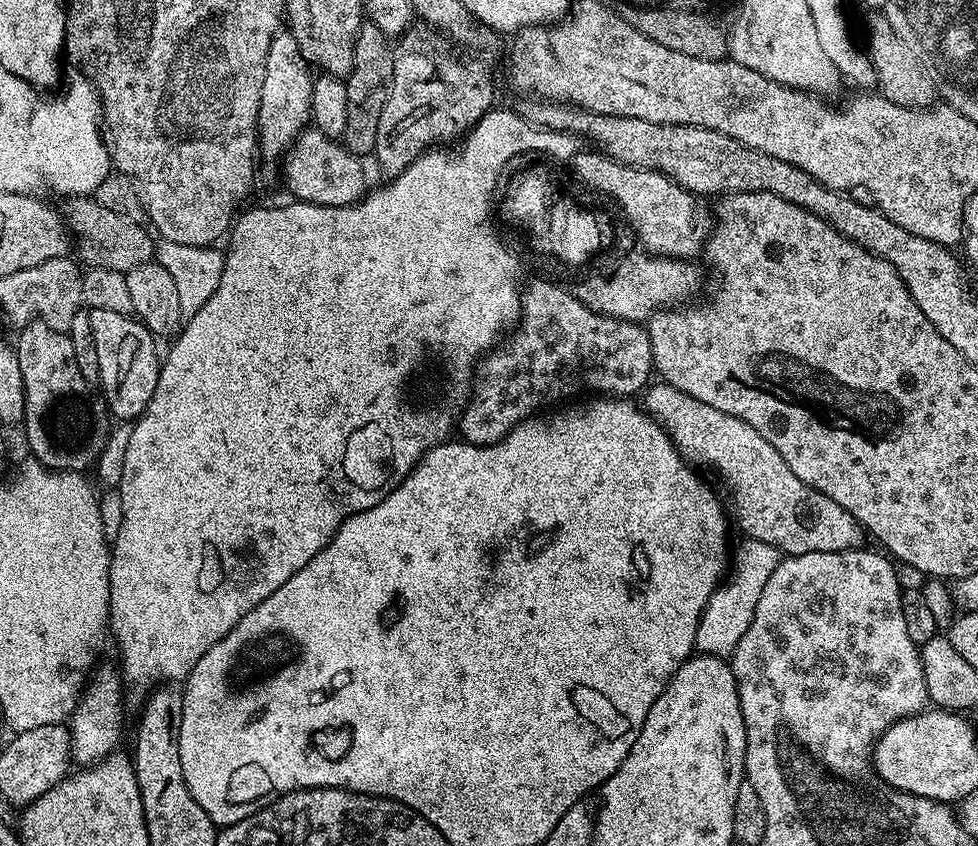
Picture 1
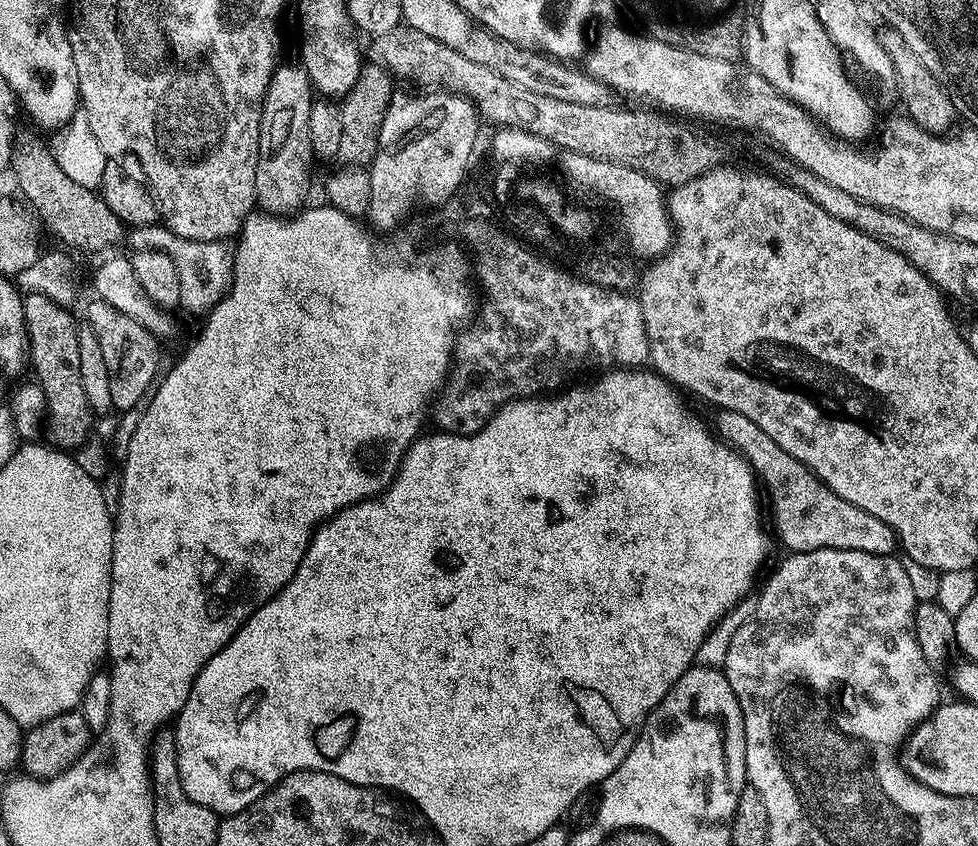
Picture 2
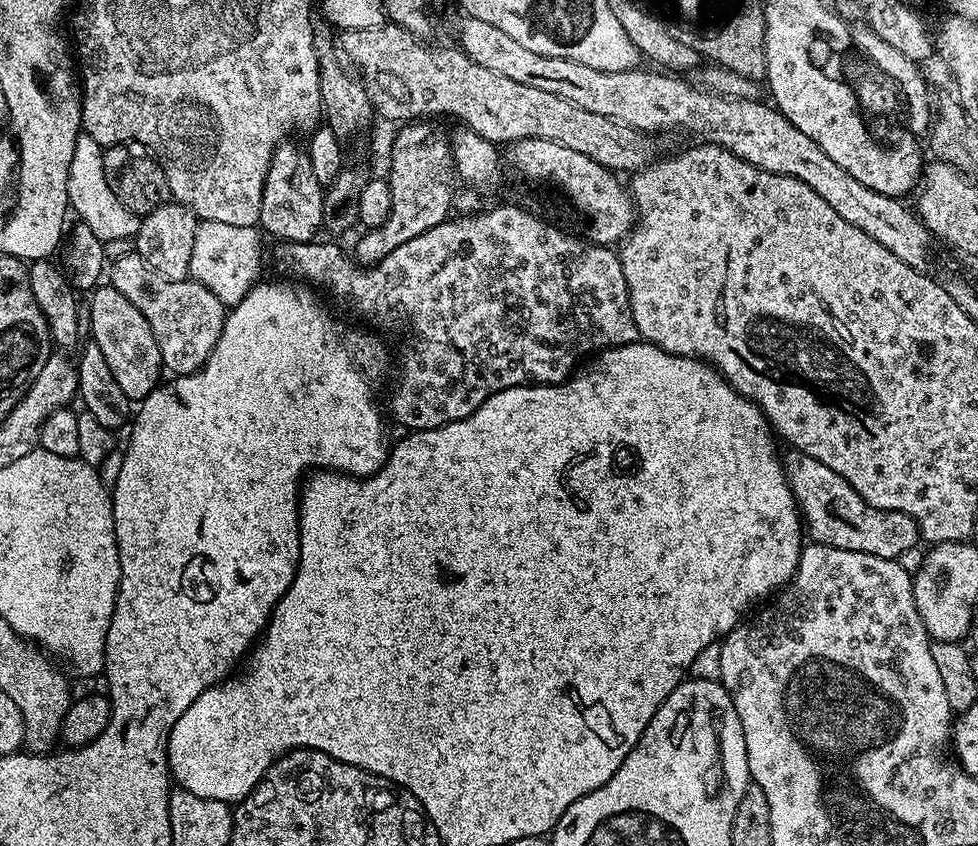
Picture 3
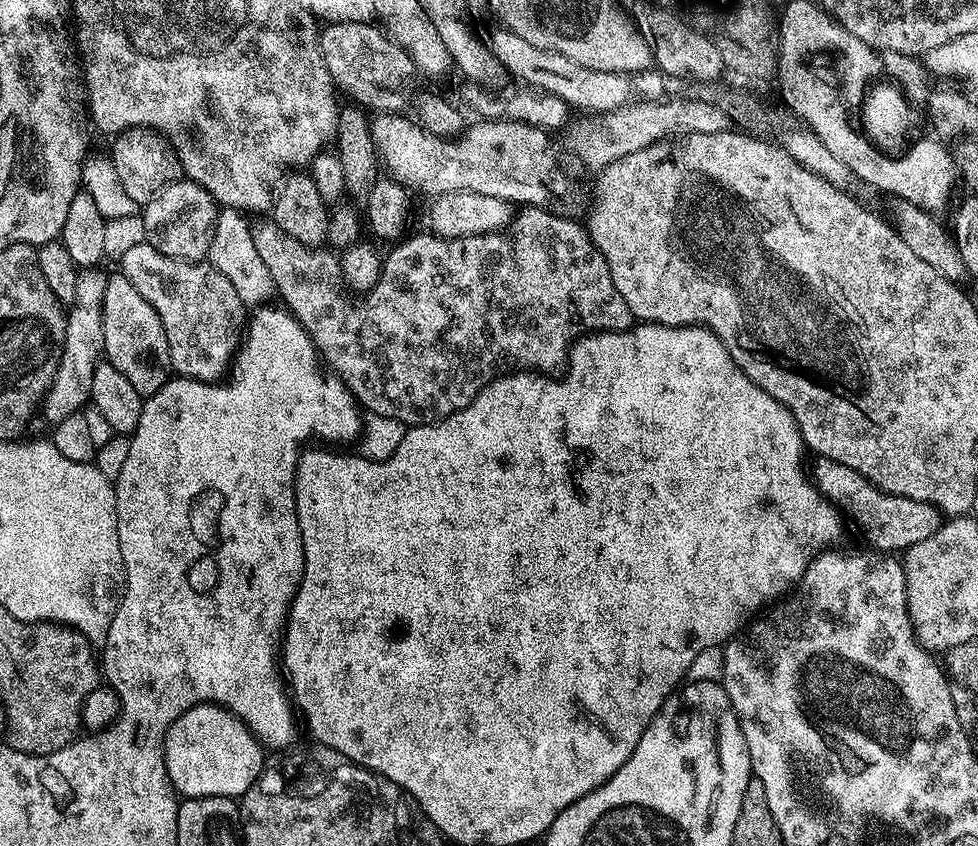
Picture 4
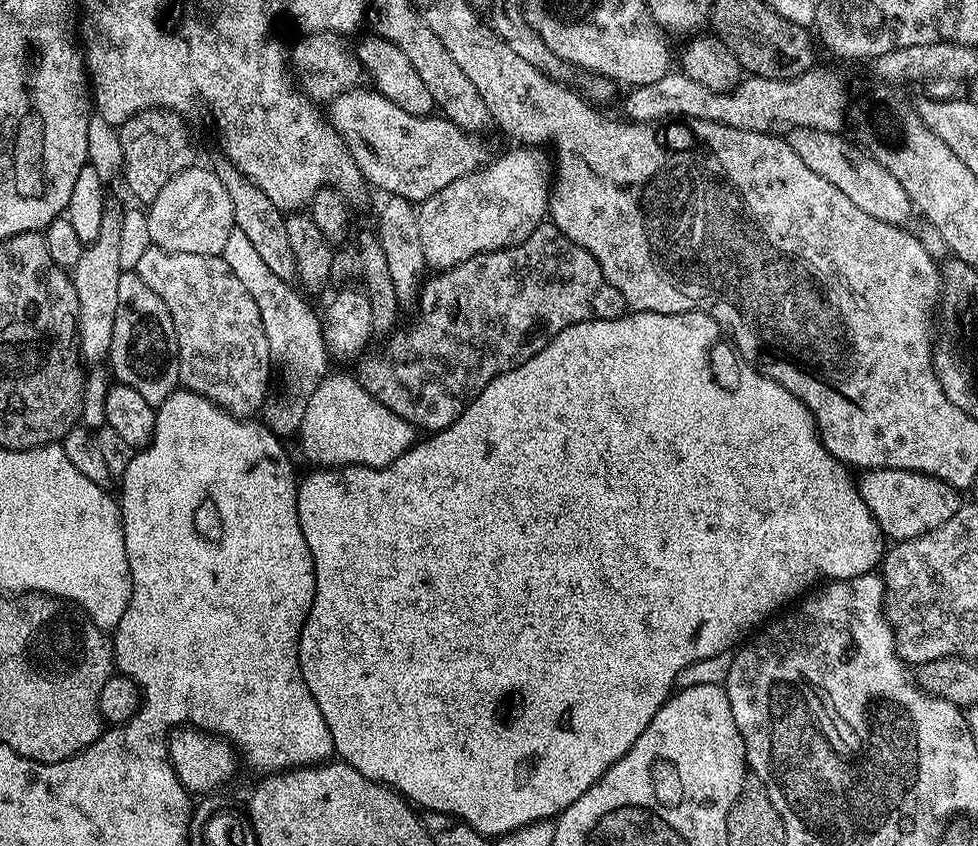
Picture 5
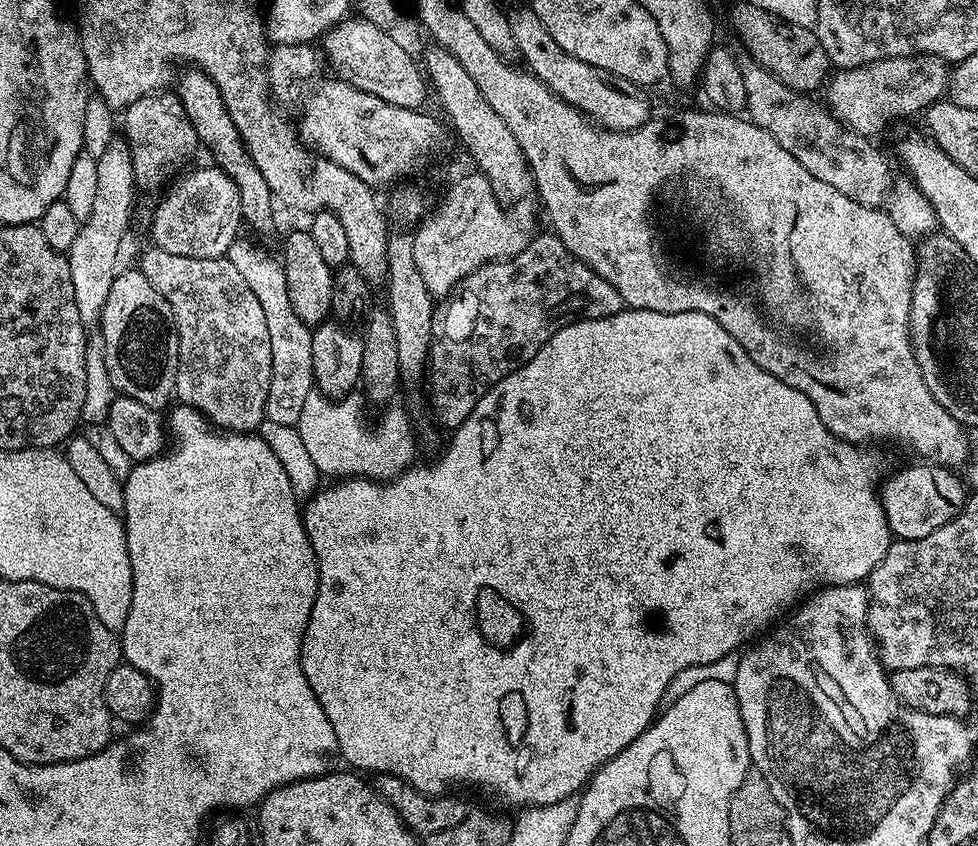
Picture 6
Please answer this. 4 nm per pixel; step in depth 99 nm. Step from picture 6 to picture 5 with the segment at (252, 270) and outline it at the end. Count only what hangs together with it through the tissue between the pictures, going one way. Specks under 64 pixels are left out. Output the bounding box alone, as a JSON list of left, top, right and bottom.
[222,228,330,438]

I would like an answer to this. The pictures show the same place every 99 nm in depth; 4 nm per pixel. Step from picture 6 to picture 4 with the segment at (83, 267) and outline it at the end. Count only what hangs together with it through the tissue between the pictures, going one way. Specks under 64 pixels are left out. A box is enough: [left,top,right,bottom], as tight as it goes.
[42,270,109,426]

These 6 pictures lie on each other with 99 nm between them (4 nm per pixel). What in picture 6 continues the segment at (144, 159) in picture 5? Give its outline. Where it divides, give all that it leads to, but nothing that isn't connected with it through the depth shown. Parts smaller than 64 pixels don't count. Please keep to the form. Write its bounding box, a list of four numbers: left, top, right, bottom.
[123,90,198,189]

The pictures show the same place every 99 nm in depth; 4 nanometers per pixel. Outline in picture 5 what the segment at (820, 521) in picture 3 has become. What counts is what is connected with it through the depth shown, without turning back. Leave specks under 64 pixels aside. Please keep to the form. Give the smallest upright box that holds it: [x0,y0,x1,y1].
[858,468,962,542]

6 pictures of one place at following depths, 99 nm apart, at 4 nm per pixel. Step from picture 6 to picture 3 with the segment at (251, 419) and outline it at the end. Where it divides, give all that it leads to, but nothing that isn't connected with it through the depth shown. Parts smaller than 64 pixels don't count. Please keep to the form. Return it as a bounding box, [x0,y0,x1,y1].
[110,254,226,377]

